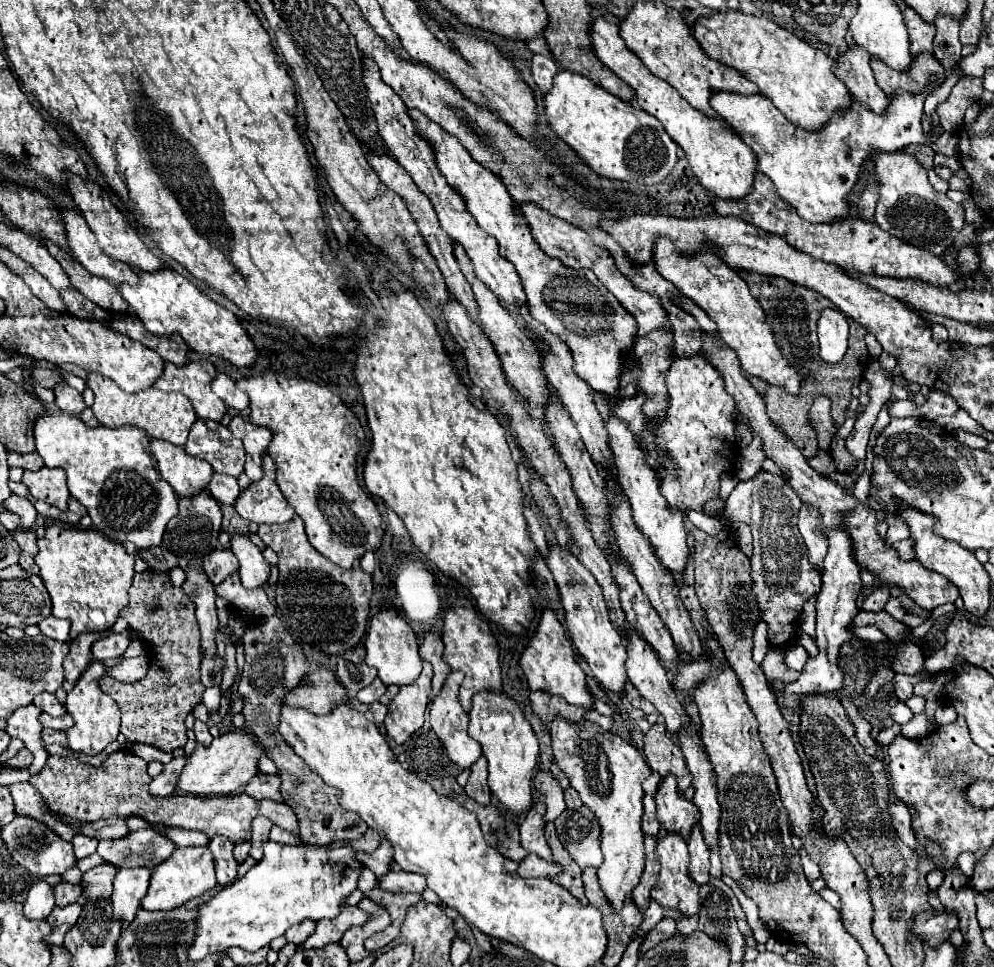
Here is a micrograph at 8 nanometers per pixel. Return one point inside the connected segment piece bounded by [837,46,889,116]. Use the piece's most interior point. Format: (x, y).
(853, 69)

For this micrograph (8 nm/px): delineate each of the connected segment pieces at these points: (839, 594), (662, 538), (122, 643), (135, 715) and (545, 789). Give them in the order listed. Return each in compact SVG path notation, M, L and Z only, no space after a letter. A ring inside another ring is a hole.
M837 526L829 530L829 552L825 556L823 564L823 590L817 596L817 634L815 642L819 648L819 654L809 658L803 666L803 672L797 682L783 684L775 682L773 688L783 690L783 694L835 694L843 686L843 672L837 666L839 660L839 648L853 638L853 632L847 630L847 626L857 616L857 596L861 592L861 568L855 560L855 548L851 536L843 530L843 526Z
M609 418L607 422L609 442L615 456L615 468L617 468L617 480L621 476L621 490L627 496L633 512L633 522L643 532L643 536L649 540L655 556L665 566L665 570L673 578L681 578L683 570L689 560L689 548L687 548L687 530L683 526L683 514L669 514L665 498L659 494L659 478L655 478L655 472L645 464L645 454L635 446L635 434L619 422L619 418Z
M109 634L109 636L101 636L97 642L93 642L91 646L91 654L97 660L109 660L109 658L119 658L127 646L129 646L129 638L125 634Z
M145 570L133 576L129 588L129 604L121 616L129 622L129 628L145 642L149 654L149 672L143 682L119 682L105 675L99 680L101 690L117 700L123 718L121 734L129 742L151 744L161 752L171 752L187 742L185 718L201 702L205 686L199 680L199 626L195 618L195 604L183 592L171 584L169 572Z
M537 772L535 790L545 796L545 804L547 804L545 822L553 822L567 808L559 782L555 780L555 776L551 772Z

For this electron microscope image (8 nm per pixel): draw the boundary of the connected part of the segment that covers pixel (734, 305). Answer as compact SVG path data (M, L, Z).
M659 238L655 242L653 262L659 268L659 274L679 286L687 298L691 298L697 306L701 306L709 318L719 326L719 334L727 346L731 346L737 354L737 360L745 374L757 376L771 386L779 386L789 394L799 394L801 382L805 378L803 370L795 370L783 356L781 348L775 342L773 328L767 324L767 316L761 304L751 296L747 282L723 260L715 258L715 254L697 254L687 256L679 254L669 238Z

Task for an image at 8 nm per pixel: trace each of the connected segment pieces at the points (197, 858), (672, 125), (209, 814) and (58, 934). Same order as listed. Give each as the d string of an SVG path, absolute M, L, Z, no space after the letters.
M177 848L171 858L161 862L159 866L153 868L151 880L149 880L149 890L141 902L145 910L173 910L175 906L181 906L183 902L203 896L205 892L213 890L217 886L215 880L215 866L213 866L213 854L211 850L205 848Z
M603 18L593 20L591 38L599 60L635 90L637 104L645 112L655 116L663 124L671 140L675 140L683 148L697 182L707 194L723 200L741 200L753 190L757 158L755 152L739 136L725 130L721 122L701 116L699 110L695 110L689 102L683 102L683 96L671 84L663 82L661 78L655 78L643 66L643 62L639 62L639 58L635 58L635 54L631 54L631 50L625 46L623 38L619 36L619 26L615 26L613 22L607 22Z
M127 750L113 752L99 768L83 764L75 756L49 756L43 770L33 774L29 782L55 814L71 816L81 822L95 822L99 818L111 816L139 816L151 824L199 830L209 838L223 834L237 844L251 840L251 822L255 816L267 816L273 824L299 836L297 816L285 802L255 802L253 798L247 798L247 794L217 796L211 800L193 794L151 798L147 796L147 786L151 782L151 776L147 774L147 762Z
M57 926L57 928L53 928L51 934L45 936L45 942L47 942L49 946L63 946L63 938L65 938L65 932L67 932L69 928L71 928L71 926Z

